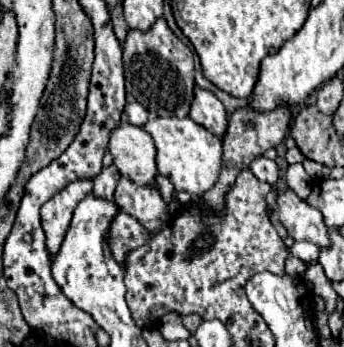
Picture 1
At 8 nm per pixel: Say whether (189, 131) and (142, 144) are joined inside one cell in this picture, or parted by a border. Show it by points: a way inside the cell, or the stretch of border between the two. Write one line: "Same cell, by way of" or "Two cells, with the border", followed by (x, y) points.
Two cells, with the border (143, 127), (152, 136), (152, 139), (154, 140), (156, 148), (156, 165), (160, 173)

